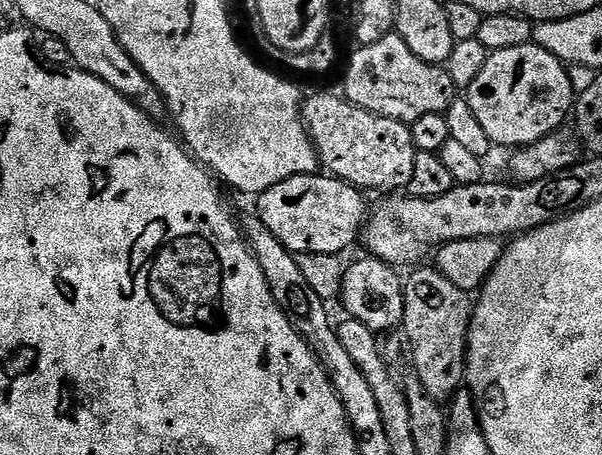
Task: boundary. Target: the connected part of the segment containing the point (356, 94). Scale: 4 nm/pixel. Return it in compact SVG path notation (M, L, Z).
M397 35L377 39L372 45L359 45L347 65L347 74L343 77L343 89L348 101L370 113L376 113L389 119L408 123L421 119L430 113L446 114L456 96L457 88L451 81L446 68L417 56L412 49Z

